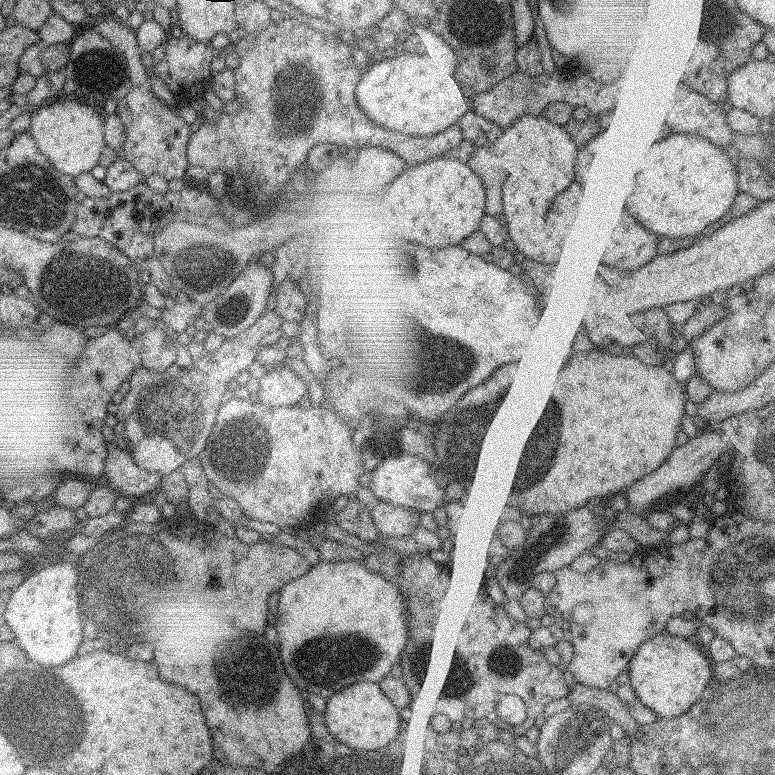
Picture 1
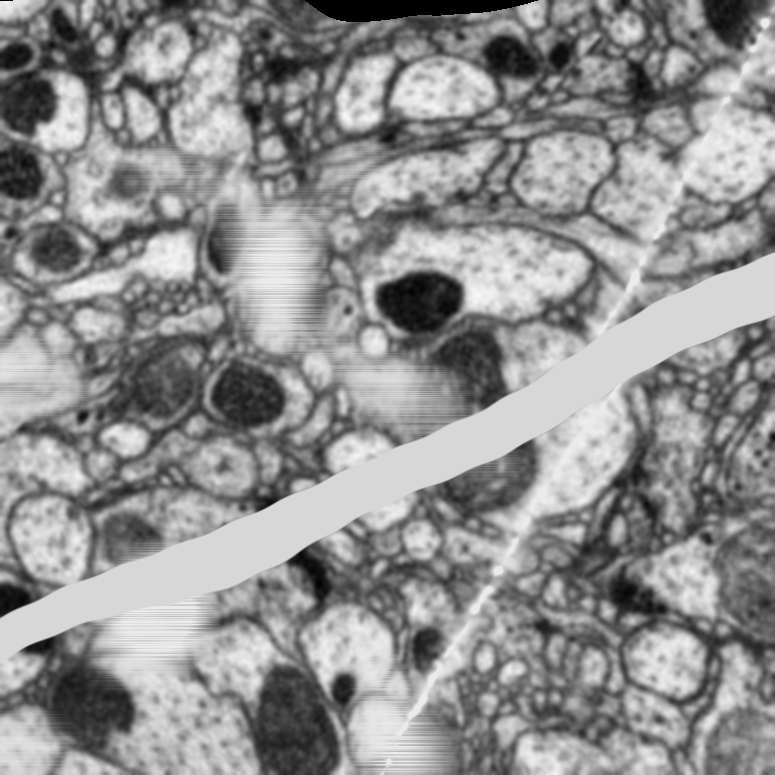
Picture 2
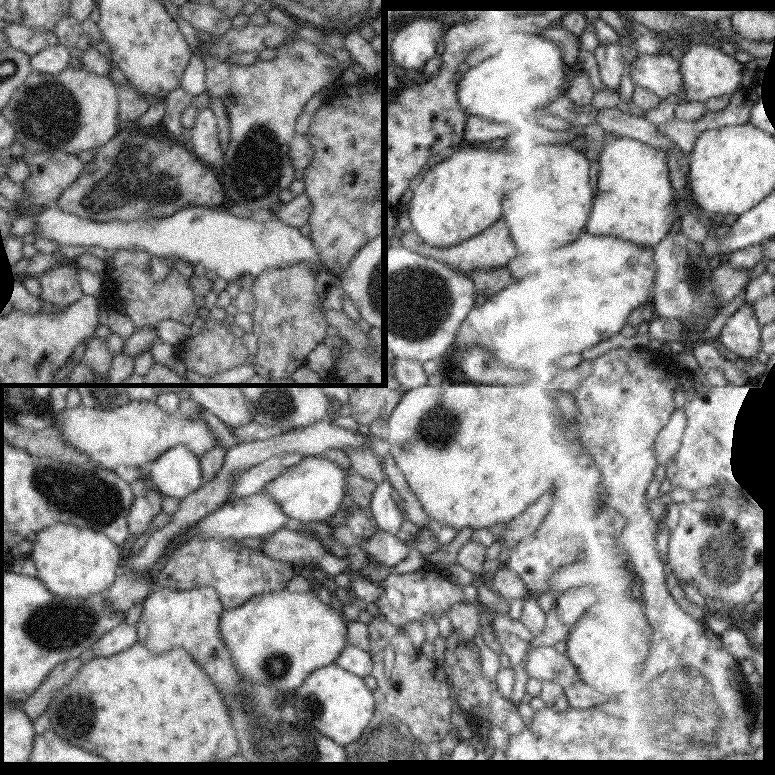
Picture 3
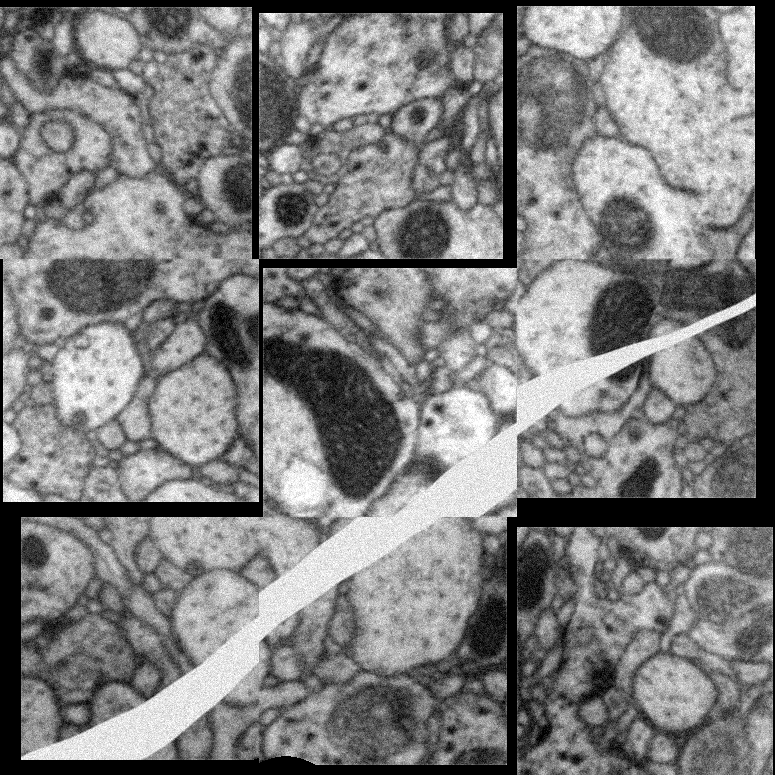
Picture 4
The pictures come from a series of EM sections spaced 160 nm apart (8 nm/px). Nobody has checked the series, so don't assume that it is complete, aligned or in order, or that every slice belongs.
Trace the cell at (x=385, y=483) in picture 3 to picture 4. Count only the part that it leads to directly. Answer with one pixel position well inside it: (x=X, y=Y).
(x=502, y=387)

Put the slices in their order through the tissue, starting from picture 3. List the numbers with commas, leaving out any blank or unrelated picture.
3, 2, 1, 4

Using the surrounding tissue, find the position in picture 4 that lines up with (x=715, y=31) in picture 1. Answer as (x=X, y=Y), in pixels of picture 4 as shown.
(x=45, y=660)

